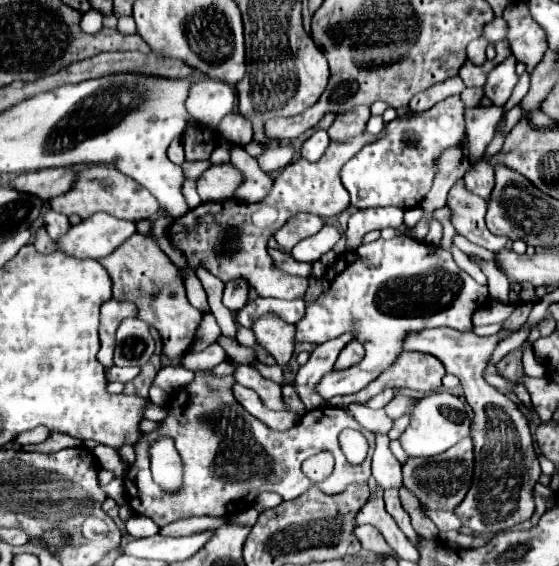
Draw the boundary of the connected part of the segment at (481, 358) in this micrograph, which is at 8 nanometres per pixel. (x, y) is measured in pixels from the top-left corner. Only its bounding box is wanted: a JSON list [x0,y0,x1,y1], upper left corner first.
[404,327,542,533]

